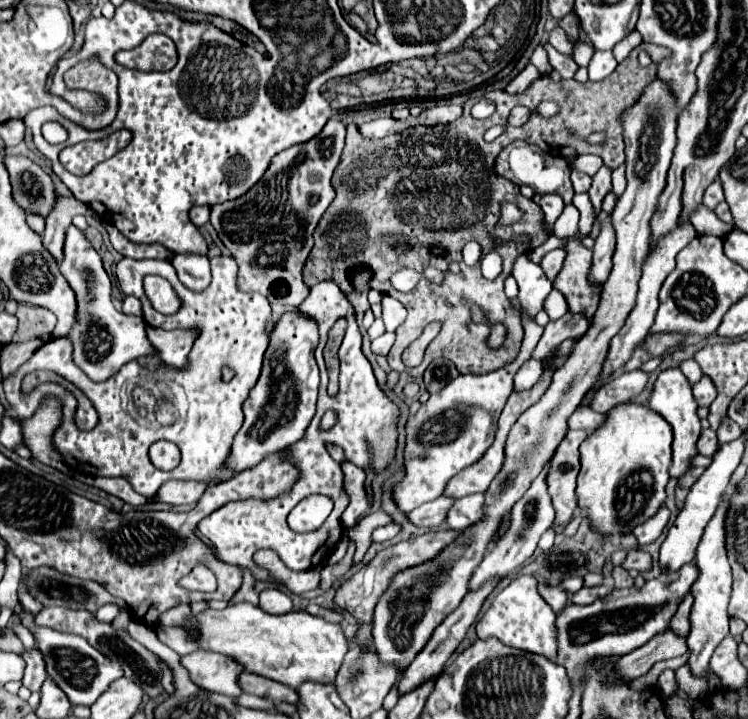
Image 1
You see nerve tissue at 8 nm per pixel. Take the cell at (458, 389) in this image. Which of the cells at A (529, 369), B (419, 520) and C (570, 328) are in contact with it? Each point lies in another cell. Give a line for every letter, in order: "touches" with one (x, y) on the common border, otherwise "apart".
A: touches (516, 373)
B: touches (423, 504)
C: touches (537, 342)

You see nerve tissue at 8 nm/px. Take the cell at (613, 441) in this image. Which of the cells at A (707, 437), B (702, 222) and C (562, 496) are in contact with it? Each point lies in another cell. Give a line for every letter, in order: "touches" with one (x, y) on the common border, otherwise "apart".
A: apart
B: apart
C: touches (578, 472)

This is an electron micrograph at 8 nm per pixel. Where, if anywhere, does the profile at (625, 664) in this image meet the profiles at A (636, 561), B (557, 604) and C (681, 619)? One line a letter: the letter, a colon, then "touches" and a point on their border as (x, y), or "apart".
A: apart
B: apart
C: touches (676, 633)

